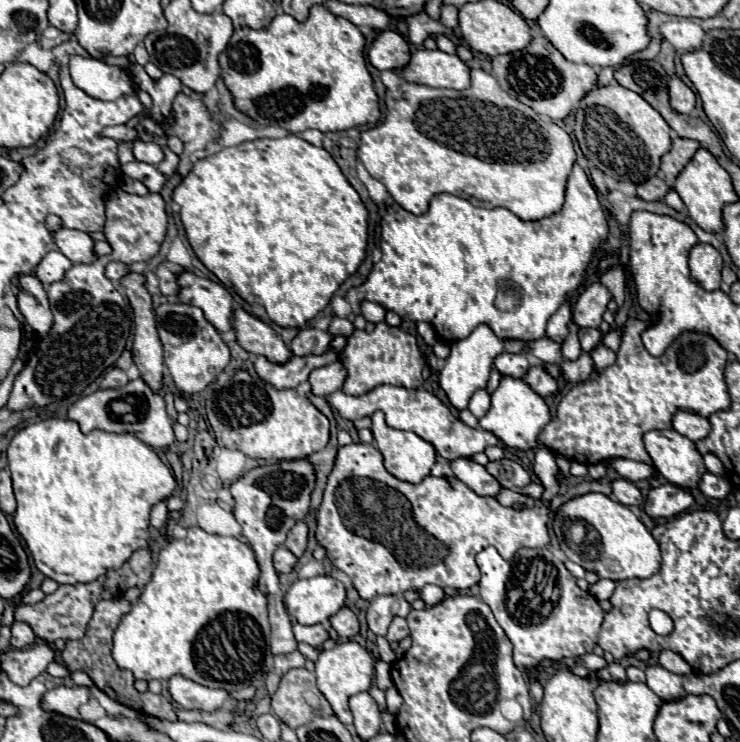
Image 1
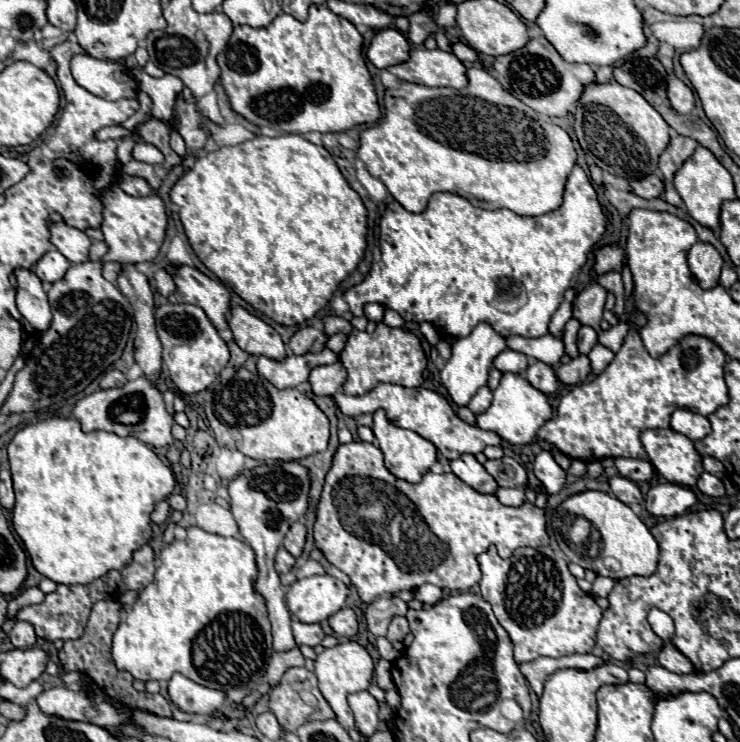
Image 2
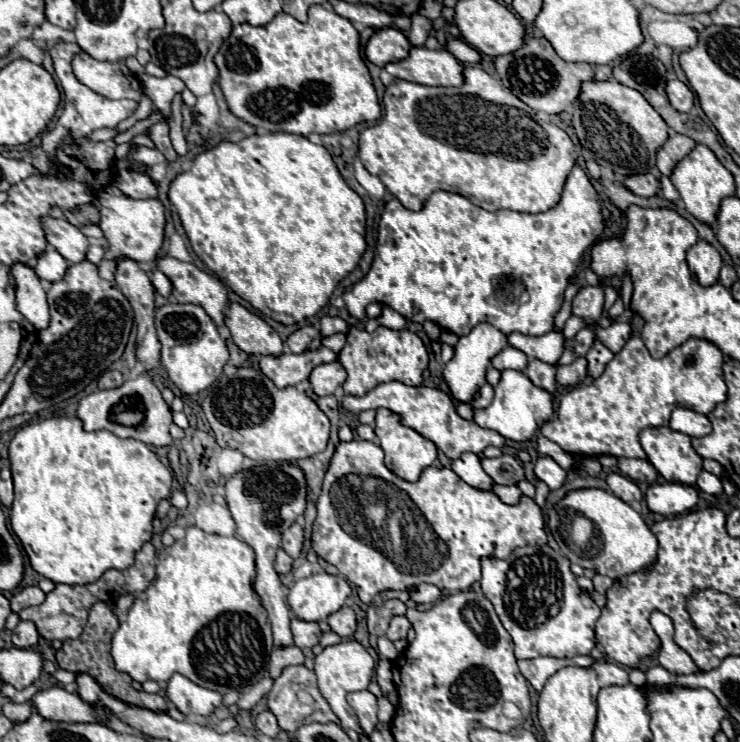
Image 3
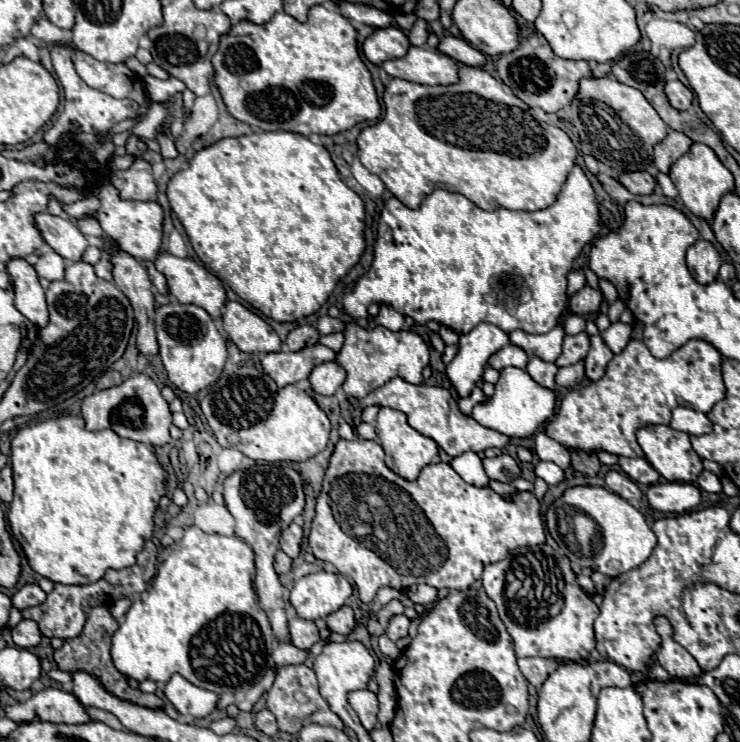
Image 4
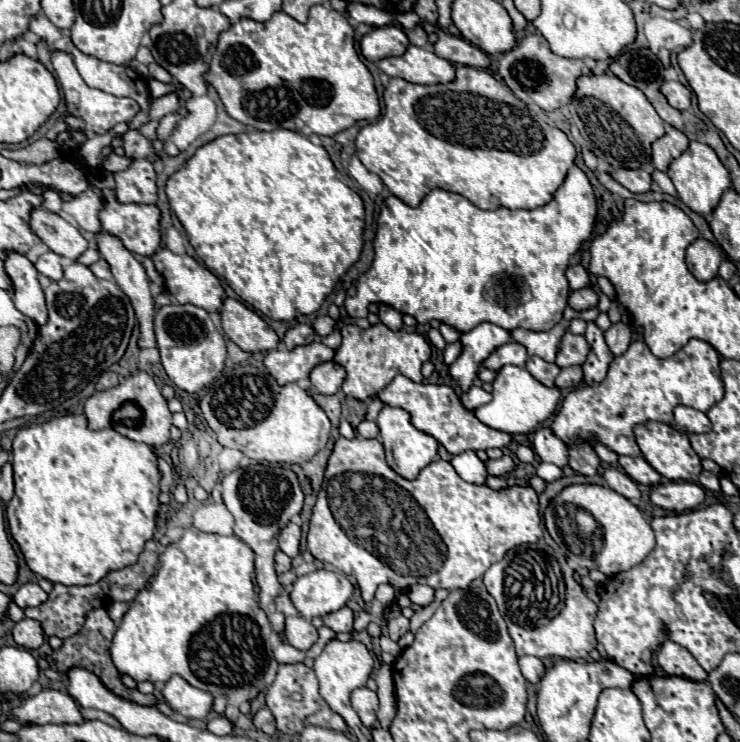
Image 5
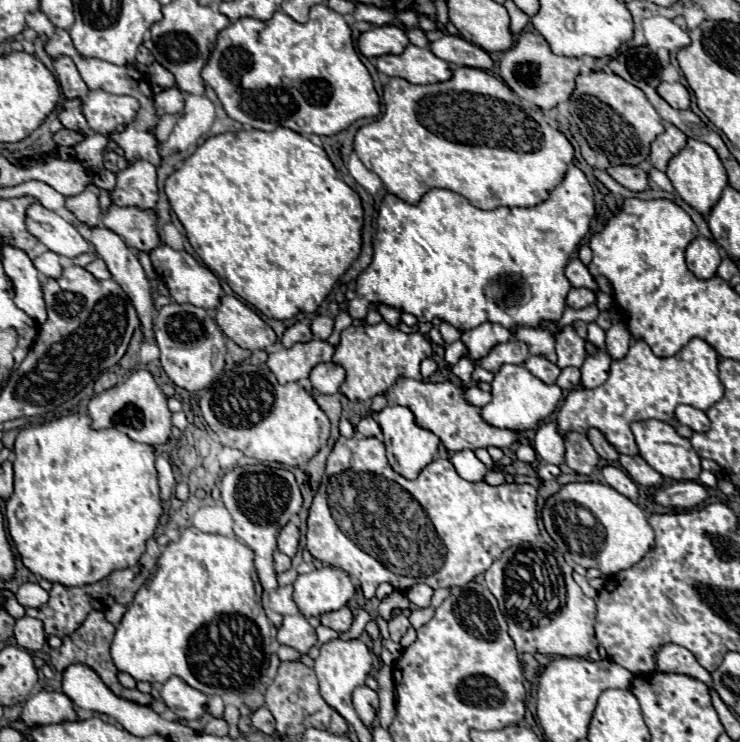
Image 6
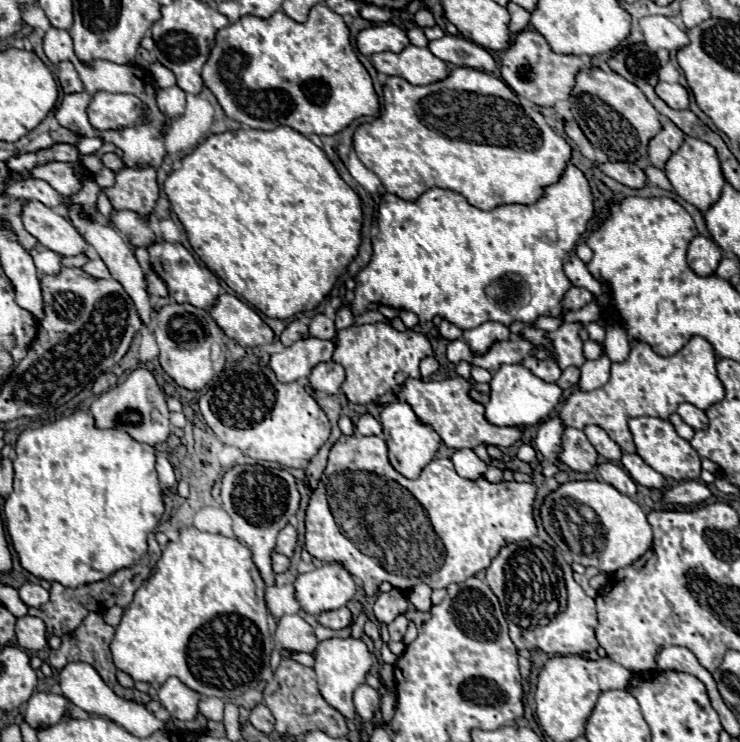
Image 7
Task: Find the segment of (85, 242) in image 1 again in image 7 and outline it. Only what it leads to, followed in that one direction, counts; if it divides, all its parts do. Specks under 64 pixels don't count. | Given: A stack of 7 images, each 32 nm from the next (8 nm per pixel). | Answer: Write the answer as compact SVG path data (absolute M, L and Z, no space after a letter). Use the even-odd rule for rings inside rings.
M30 200L22 208L24 228L48 250L62 256L78 256L86 252L86 240L80 232L52 208L38 200Z

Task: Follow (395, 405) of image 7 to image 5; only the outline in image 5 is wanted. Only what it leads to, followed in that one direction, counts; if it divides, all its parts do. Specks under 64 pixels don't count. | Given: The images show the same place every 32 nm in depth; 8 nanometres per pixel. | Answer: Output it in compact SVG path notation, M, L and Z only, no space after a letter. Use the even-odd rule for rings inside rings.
M384 406L380 410L378 418L376 418L376 424L378 424L380 434L382 434L382 444L384 444L384 450L386 450L386 462L396 474L400 474L400 476L404 476L408 480L414 480L418 476L418 472L436 458L438 440L434 436L428 436L426 432L420 432L410 422L408 412L404 412L402 408Z

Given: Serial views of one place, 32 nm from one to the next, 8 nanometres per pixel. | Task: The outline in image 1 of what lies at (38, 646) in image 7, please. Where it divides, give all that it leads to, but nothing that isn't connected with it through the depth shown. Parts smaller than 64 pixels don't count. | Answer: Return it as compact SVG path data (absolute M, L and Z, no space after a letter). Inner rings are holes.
M14 622L12 624L12 638L10 638L10 644L14 648L26 648L26 646L32 646L36 640L32 628L24 622Z

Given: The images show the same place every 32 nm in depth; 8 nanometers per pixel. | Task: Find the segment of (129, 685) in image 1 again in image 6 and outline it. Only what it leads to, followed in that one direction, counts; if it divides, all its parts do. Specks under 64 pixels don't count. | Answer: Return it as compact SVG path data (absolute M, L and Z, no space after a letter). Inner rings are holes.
M94 610L94 612L90 612L90 614L86 616L84 624L82 624L72 636L68 636L68 640L64 640L64 646L62 646L58 652L56 652L56 650L50 652L50 660L52 660L52 664L56 666L56 670L60 670L60 672L62 672L68 664L74 664L74 662L86 664L86 666L90 666L90 668L102 678L102 682L104 682L116 696L126 698L126 700L132 700L132 702L138 702L138 704L150 704L150 702L152 702L152 696L150 696L150 694L142 694L140 690L128 690L128 688L120 686L120 682L118 682L118 678L116 678L116 666L114 666L114 662L112 662L112 658L110 658L110 642L112 642L112 638L114 638L114 630L116 630L116 628L104 618L104 612Z

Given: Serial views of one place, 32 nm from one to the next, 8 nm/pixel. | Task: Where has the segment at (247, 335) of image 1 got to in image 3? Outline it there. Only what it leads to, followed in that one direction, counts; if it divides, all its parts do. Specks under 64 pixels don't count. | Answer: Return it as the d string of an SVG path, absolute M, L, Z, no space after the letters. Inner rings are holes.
M236 302L228 304L224 324L230 330L234 344L246 354L278 356L284 352L280 336L260 316L252 314L250 310L246 310Z

